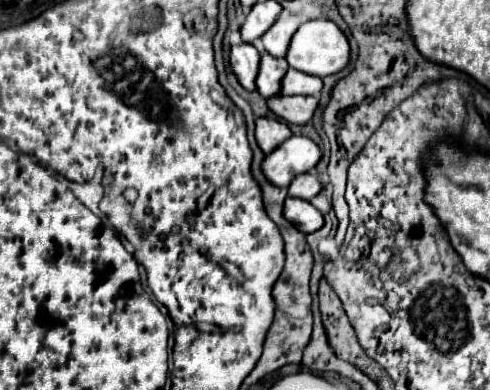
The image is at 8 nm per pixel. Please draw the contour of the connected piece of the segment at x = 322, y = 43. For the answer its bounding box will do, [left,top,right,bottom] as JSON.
[287,18,351,78]

